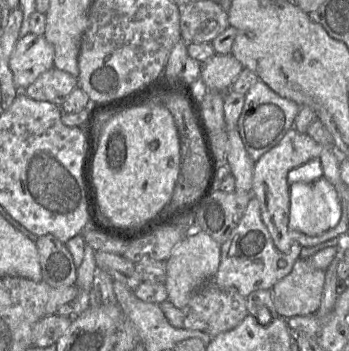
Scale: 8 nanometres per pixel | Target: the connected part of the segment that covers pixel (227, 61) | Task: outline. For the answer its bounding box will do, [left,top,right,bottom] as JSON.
[200,53,243,92]

